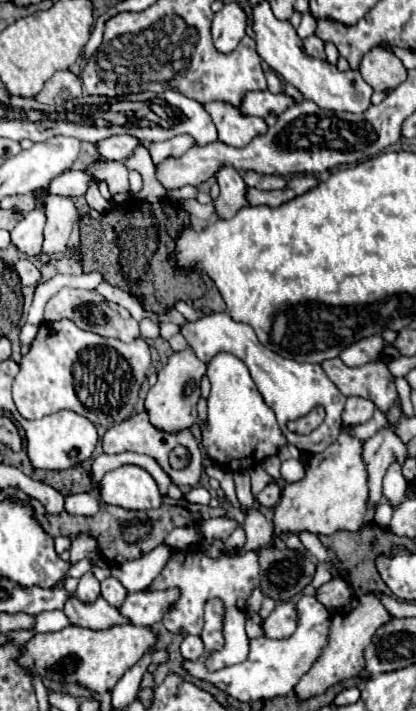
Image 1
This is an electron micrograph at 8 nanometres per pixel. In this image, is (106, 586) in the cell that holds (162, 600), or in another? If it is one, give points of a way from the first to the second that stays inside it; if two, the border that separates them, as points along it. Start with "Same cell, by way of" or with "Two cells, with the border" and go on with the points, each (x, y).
Two cells, with the border (118, 608), (121, 608), (123, 606), (123, 603), (125, 602), (125, 599), (127, 598), (127, 595), (130, 592)

